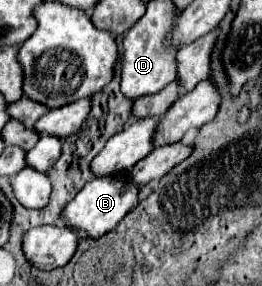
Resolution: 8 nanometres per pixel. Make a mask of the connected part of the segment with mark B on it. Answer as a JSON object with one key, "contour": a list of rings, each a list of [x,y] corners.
{"contour":[[[122,175],[98,177],[98,179],[88,181],[82,187],[82,191],[64,207],[64,211],[60,213],[60,219],[68,229],[76,233],[82,231],[86,237],[98,239],[104,233],[112,231],[136,203],[138,203],[138,187],[130,185],[130,181],[126,181]]]}

